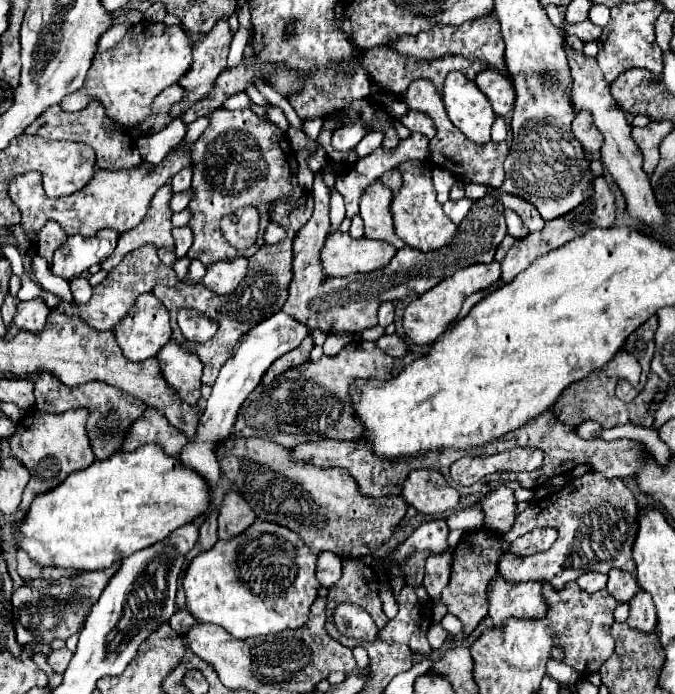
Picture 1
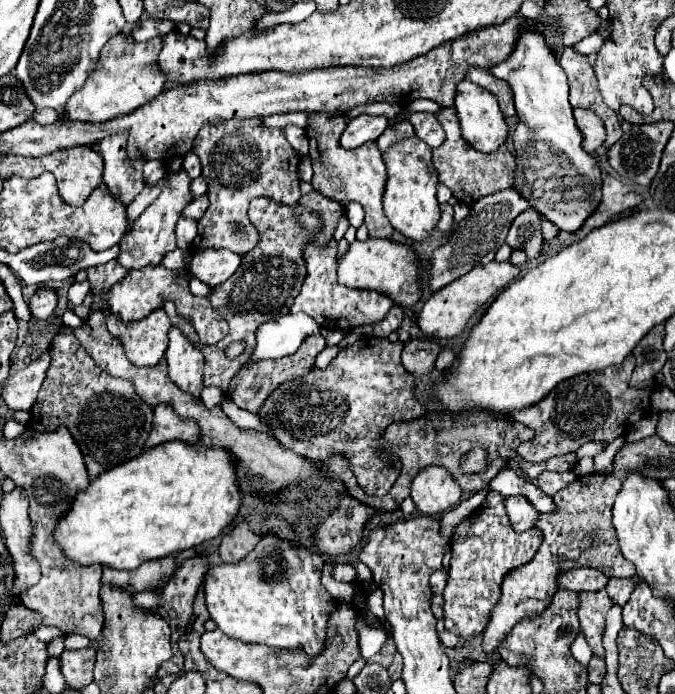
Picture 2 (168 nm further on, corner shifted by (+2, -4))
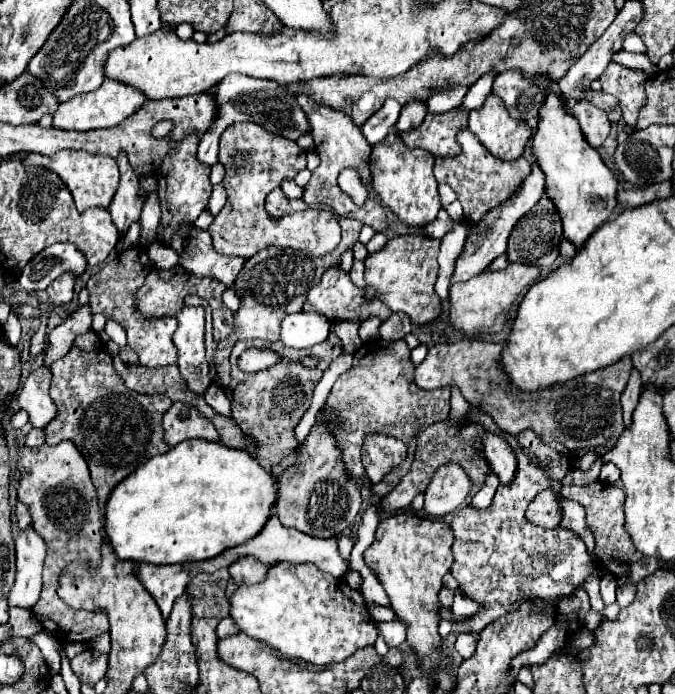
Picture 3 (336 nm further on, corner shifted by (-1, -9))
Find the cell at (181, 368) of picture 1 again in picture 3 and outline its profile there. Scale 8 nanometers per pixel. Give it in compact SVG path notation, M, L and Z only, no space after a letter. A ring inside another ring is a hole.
M184 307L178 315L178 329L174 333L174 345L178 349L178 369L182 379L198 395L210 385L208 361L204 355L204 309Z

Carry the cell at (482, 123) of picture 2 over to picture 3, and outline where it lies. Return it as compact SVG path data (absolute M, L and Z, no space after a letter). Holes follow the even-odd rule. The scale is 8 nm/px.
M488 95L480 109L470 111L468 129L494 157L504 161L518 159L532 135L524 121L516 121L508 115L504 101L496 95Z

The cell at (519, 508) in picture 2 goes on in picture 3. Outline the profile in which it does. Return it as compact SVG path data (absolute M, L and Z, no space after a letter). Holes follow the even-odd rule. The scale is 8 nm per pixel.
M544 489L542 493L538 493L534 497L534 501L526 509L528 523L540 525L544 529L558 527L558 523L562 519L562 513L560 513L560 507L558 507L558 499L560 497L554 495L552 489Z

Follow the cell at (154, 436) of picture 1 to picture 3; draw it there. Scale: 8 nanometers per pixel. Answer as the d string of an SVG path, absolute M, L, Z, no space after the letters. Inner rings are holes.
M174 403L162 417L164 427L164 441L170 447L176 447L180 441L186 439L206 439L206 441L218 441L218 433L214 425L204 419L192 405L186 403Z

